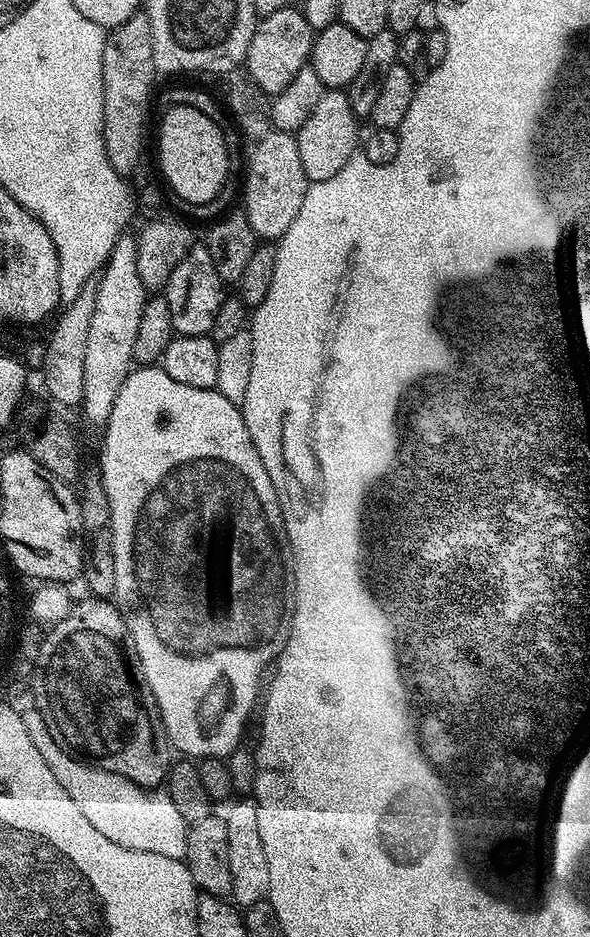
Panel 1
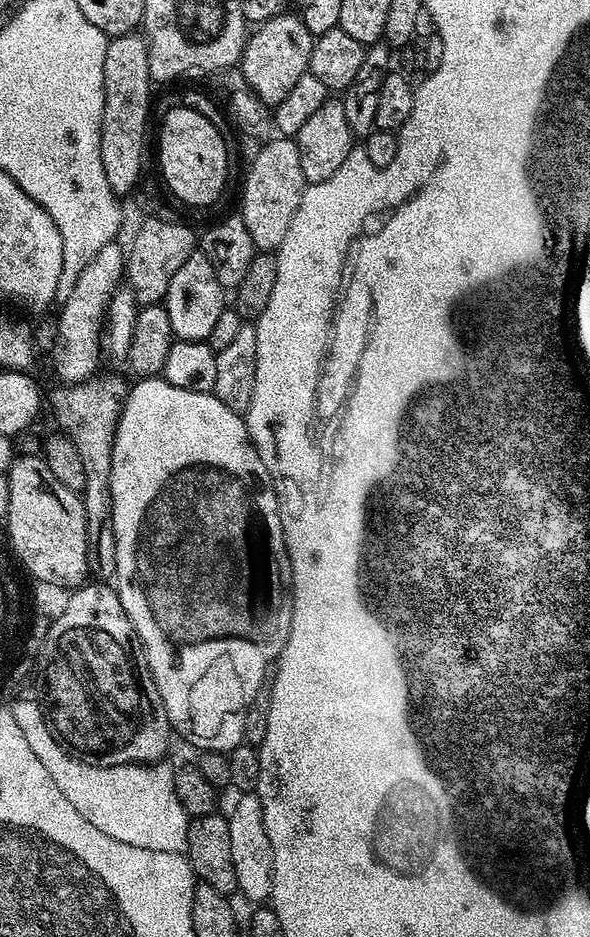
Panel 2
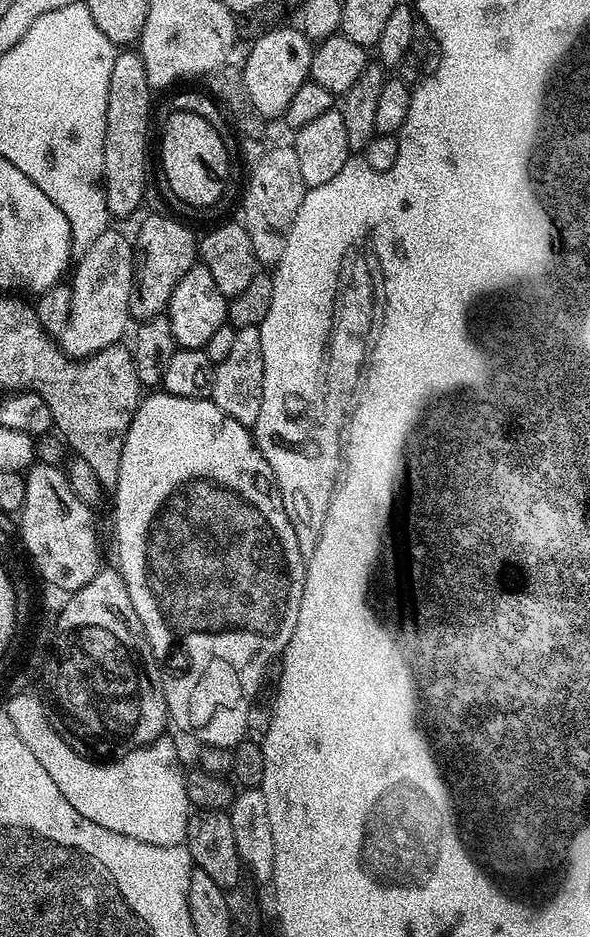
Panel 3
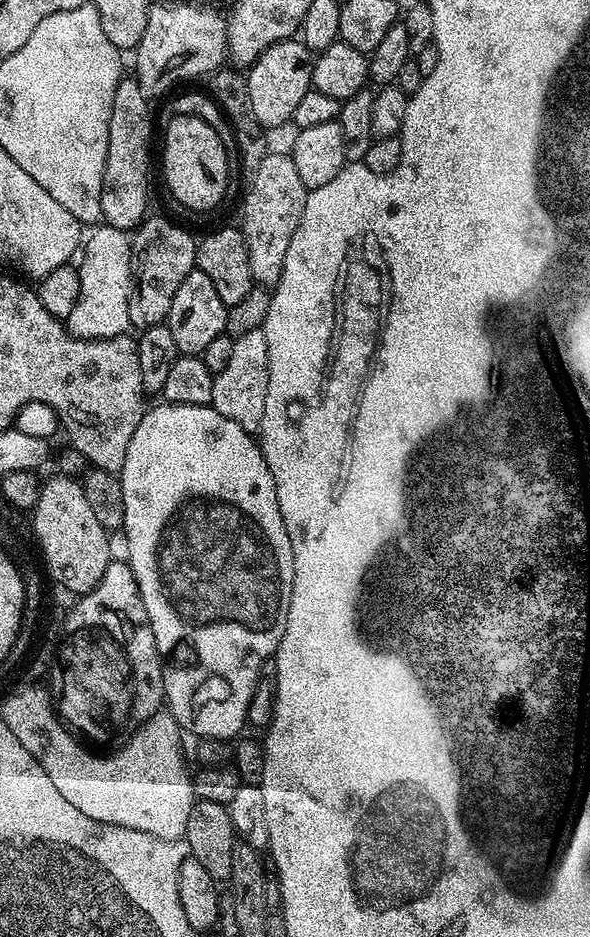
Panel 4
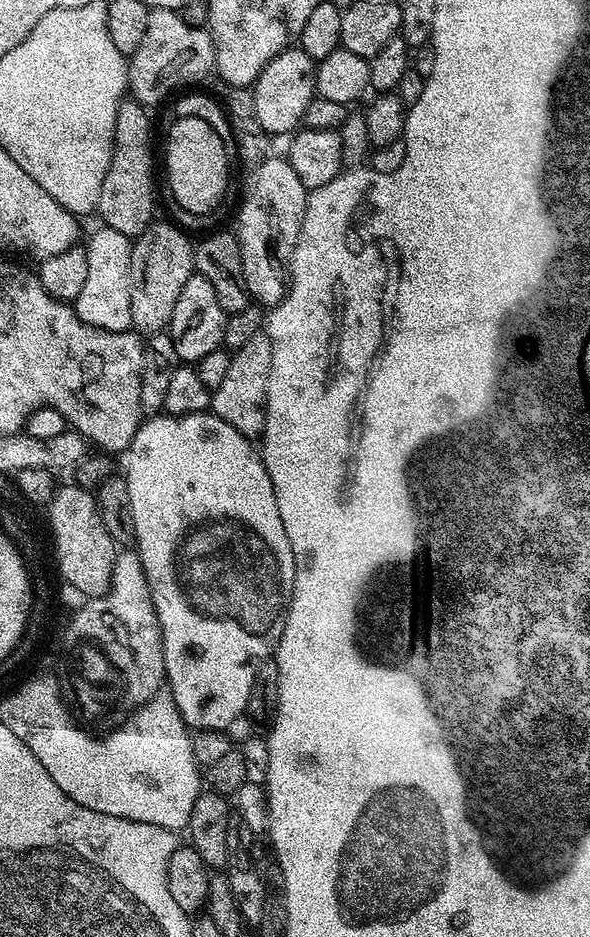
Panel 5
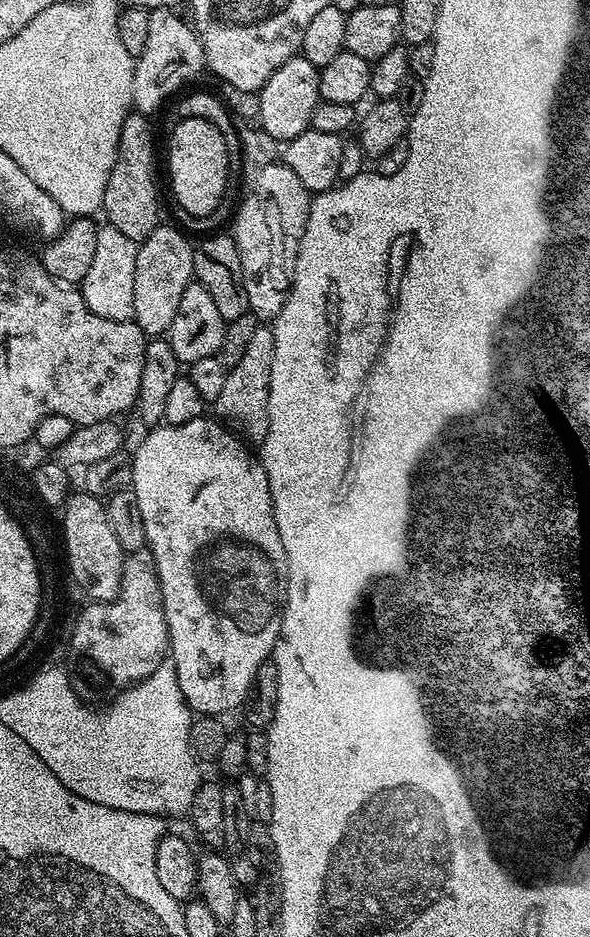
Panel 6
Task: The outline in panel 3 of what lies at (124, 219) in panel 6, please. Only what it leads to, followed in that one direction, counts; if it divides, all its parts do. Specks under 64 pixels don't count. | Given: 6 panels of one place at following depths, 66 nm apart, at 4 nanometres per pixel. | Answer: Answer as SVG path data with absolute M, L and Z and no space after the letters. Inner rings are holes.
M117 51L116 57L114 58L114 68L110 70L110 94L106 102L106 138L104 139L104 197L106 198L109 217L128 216L131 212L138 211L140 203L144 200L144 187L148 184L148 115L152 112L152 95L154 95L154 92L146 78L146 68L142 62L139 51Z

